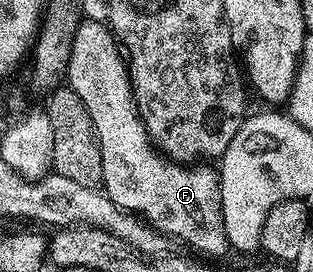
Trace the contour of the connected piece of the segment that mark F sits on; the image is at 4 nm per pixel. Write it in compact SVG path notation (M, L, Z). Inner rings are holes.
M83 20L79 24L74 43L71 44L67 85L77 93L79 100L83 100L93 121L103 156L101 186L104 194L115 205L140 216L153 230L170 239L178 238L189 246L195 246L203 254L221 254L224 250L228 251L230 244L223 224L220 173L214 167L212 170L209 167L212 165L209 164L182 164L158 149L149 131L145 129L145 121L141 118L140 111L137 110L137 101L133 98L133 83L129 80L126 55L114 31L106 23Z

